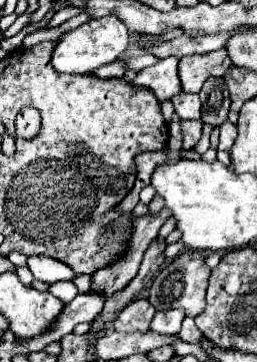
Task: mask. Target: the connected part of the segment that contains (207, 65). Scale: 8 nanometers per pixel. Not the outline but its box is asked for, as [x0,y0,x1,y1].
[179,49,232,93]

